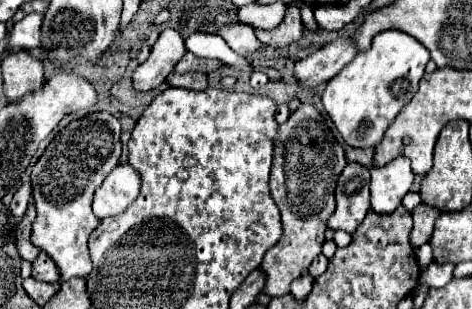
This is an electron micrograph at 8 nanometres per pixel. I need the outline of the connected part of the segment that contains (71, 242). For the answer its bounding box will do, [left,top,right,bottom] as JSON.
[32,111,120,281]

